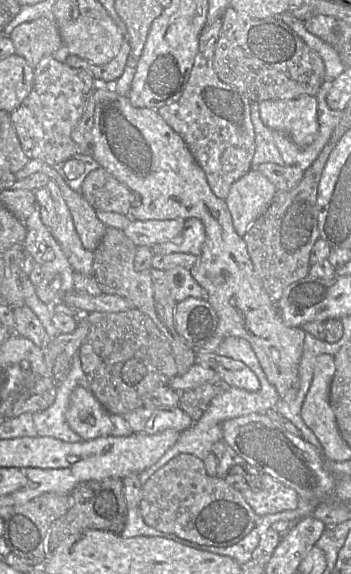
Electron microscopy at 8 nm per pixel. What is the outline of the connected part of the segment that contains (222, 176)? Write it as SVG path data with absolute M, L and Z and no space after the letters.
M222 18L205 25L194 64L178 100L157 109L163 120L182 138L193 158L205 173L213 193L227 198L234 182L252 168L255 132L251 121L251 101L233 86L222 82L213 68L215 47L222 28Z

